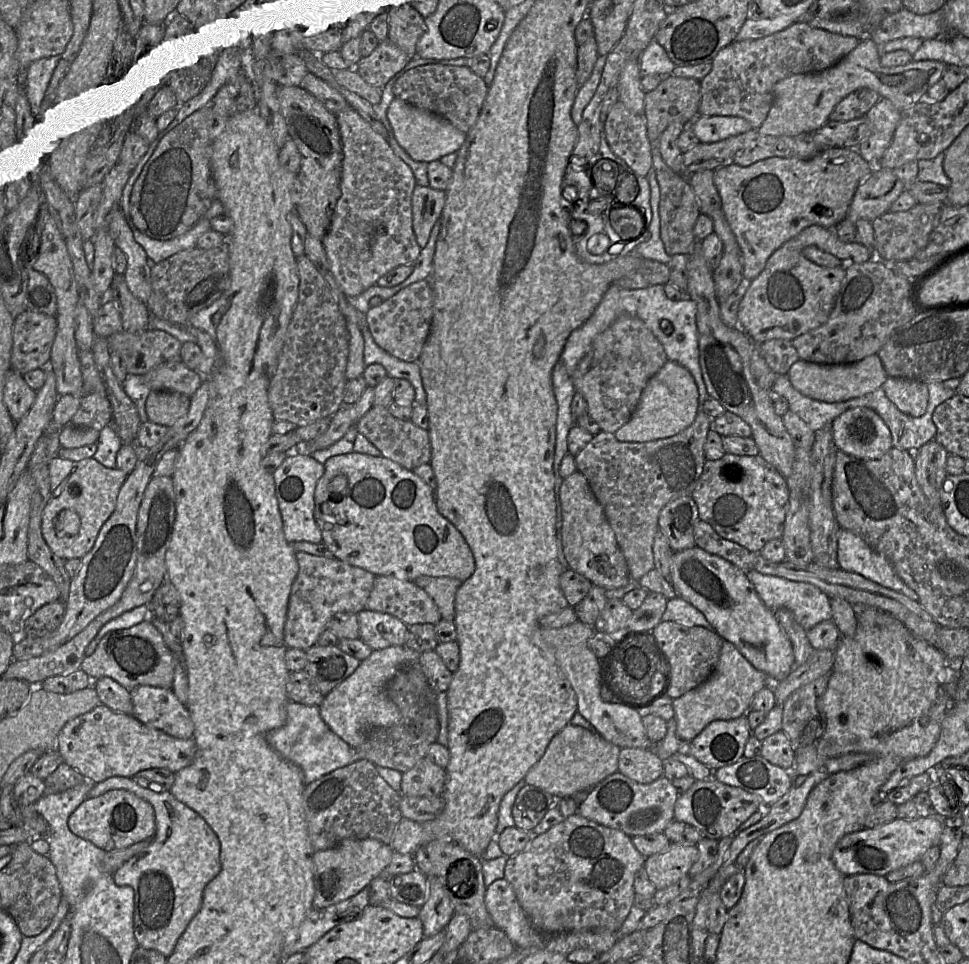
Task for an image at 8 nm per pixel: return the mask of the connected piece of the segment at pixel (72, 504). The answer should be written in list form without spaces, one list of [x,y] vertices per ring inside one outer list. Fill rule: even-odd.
[[[53,456],[48,460],[48,468],[50,498],[42,513],[42,536],[58,557],[65,560],[81,559],[93,548],[101,527],[114,512],[119,491],[128,474],[119,468],[107,468],[94,458],[72,461]],[[63,510],[73,510],[79,515],[81,525],[76,535],[63,536],[56,533],[55,518]]]

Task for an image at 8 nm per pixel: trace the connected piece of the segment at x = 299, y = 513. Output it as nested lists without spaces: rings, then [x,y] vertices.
[[[293,451],[272,473],[283,533],[289,543],[296,541],[322,543],[322,534],[314,518],[314,492],[317,481],[323,473],[322,463],[313,459],[311,455],[293,453]]]

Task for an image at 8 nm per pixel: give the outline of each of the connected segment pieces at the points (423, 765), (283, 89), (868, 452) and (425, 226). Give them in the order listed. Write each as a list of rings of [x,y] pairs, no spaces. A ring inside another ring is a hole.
[[[427,757],[402,774],[400,794],[415,797],[442,796],[446,770]]]
[[[280,85],[277,98],[288,136],[301,155],[301,165],[292,192],[294,212],[305,224],[308,234],[322,240],[330,227],[332,213],[341,194],[343,151],[336,116],[301,86]]]
[[[870,408],[846,410],[830,426],[837,449],[851,456],[878,459],[893,447],[888,426]]]
[[[416,185],[412,194],[412,225],[419,246],[423,248],[435,223],[440,220],[446,191]]]

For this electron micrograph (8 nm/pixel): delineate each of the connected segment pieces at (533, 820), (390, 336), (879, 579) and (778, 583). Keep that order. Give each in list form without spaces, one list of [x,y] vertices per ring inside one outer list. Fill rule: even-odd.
[[[533,785],[523,786],[512,806],[514,826],[531,831],[561,799]]]
[[[428,280],[412,283],[378,306],[371,307],[365,318],[367,328],[380,348],[400,360],[417,362],[433,319],[433,294]]]
[[[840,528],[837,560],[839,567],[919,602],[919,596],[894,572],[886,558],[873,550],[861,537]]]
[[[751,570],[746,573],[746,576],[750,582],[752,582],[759,597],[769,609],[774,612],[780,608],[791,610],[796,621],[805,630],[808,631],[823,621],[832,619],[830,598],[813,584],[792,581],[773,575],[766,575],[756,570]]]

